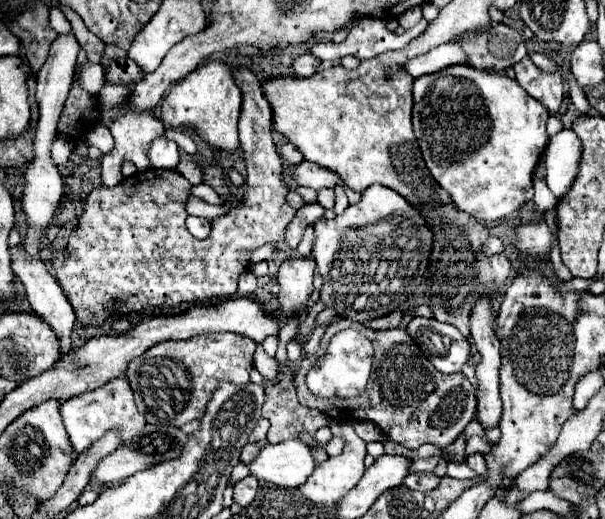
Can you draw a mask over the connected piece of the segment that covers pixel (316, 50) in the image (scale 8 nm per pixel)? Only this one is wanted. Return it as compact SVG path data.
M363 18L349 30L345 42L341 42L341 44L335 44L335 42L313 44L311 52L319 60L339 60L347 54L353 54L359 60L367 60L367 58L375 58L387 50L405 48L409 44L409 40L423 34L427 26L429 26L429 22L425 18L421 18L419 24L415 24L405 34L399 36L399 34L387 30L383 20Z

